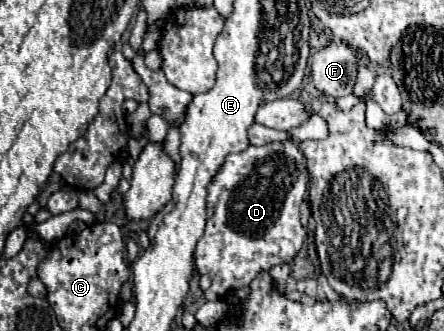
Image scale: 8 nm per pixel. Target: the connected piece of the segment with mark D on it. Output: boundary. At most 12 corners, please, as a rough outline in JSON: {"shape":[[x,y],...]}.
{"shape":[[290,140],[230,154],[208,186],[206,300],[292,262],[306,158]]}

